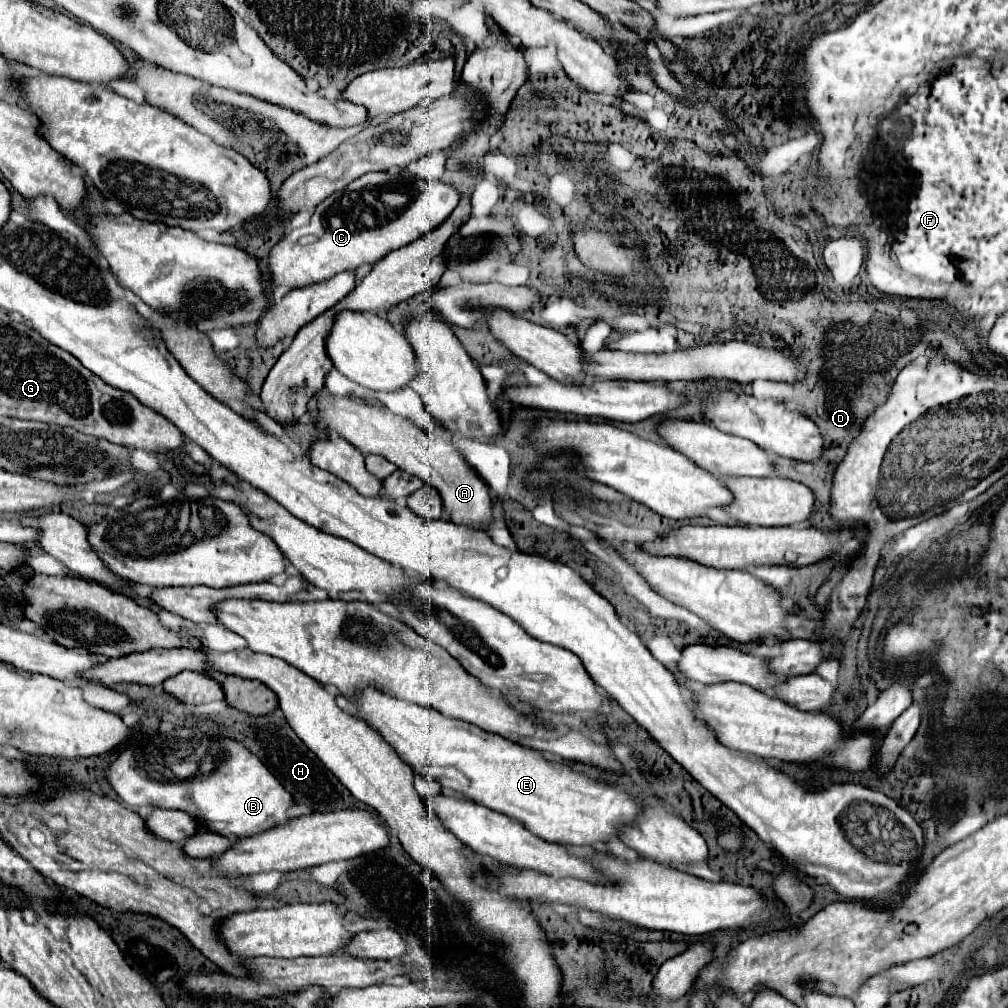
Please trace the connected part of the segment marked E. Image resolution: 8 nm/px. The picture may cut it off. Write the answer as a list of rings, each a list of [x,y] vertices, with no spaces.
[[[371,686],[357,690],[355,698],[349,698],[349,702],[357,710],[353,712],[353,716],[365,720],[397,752],[397,756],[405,764],[409,764],[413,772],[419,772],[427,782],[439,784],[443,790],[459,792],[477,804],[483,804],[499,814],[505,814],[521,822],[529,832],[533,832],[543,840],[577,846],[603,844],[607,842],[609,836],[617,836],[619,826],[629,824],[641,812],[641,806],[633,804],[633,798],[629,800],[629,794],[617,790],[615,786],[597,780],[593,776],[587,776],[585,772],[571,770],[567,764],[549,760],[547,756],[531,748],[519,746],[503,736],[485,732],[479,726],[469,724],[465,720],[445,716],[433,708],[423,708],[413,702],[391,698],[389,694],[379,692]]]

